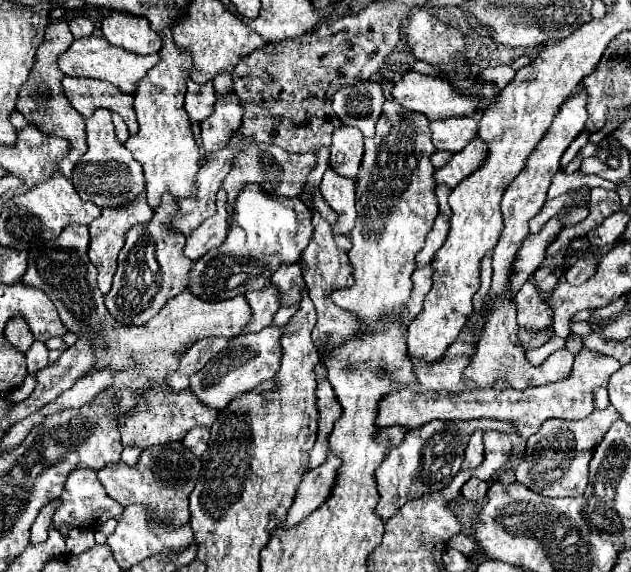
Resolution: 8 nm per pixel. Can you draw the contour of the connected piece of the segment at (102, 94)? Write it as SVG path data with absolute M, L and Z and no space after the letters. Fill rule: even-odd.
M64 77L62 81L64 93L70 101L70 105L84 117L88 119L96 109L108 109L118 113L124 123L128 125L130 135L138 133L138 121L132 109L134 97L128 93L122 93L114 85L106 81L96 81L96 79L84 79L84 77Z

